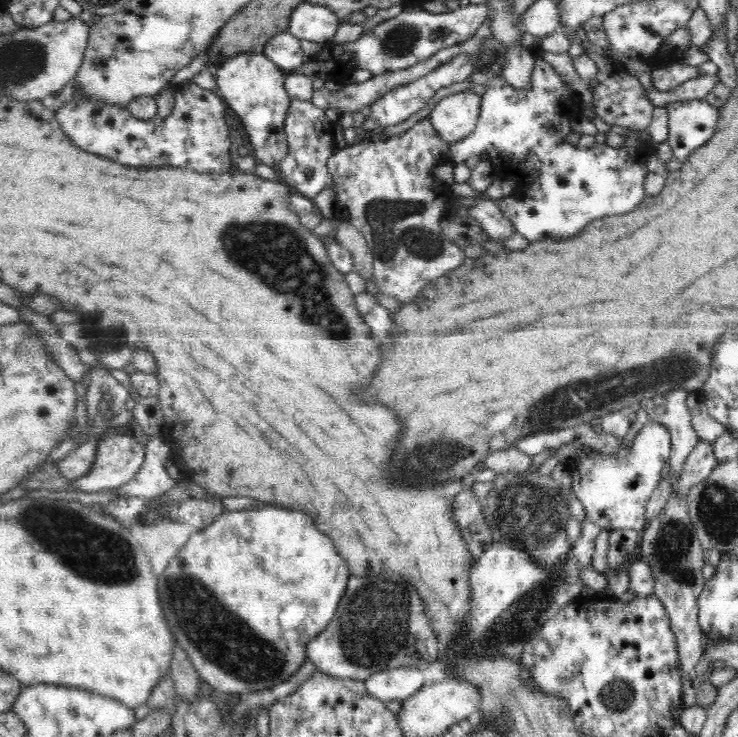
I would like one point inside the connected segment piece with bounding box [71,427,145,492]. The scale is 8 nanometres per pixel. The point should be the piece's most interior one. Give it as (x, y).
(119, 457)

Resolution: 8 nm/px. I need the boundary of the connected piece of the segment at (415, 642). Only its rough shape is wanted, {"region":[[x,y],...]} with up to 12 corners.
{"region":[[398,572],[352,578],[307,644],[317,670],[365,681],[432,668],[442,648]]}

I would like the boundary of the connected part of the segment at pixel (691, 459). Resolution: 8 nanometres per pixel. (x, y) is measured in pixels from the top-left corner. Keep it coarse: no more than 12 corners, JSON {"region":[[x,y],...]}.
{"region":[[699,439],[684,464],[676,495],[687,500],[719,463],[712,441]]}

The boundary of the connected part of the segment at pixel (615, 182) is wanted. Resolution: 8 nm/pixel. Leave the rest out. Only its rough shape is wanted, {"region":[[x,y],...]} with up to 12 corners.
{"region":[[536,58],[528,87],[487,82],[477,154],[530,242],[576,236],[644,200],[633,133],[566,144],[570,86]]}

